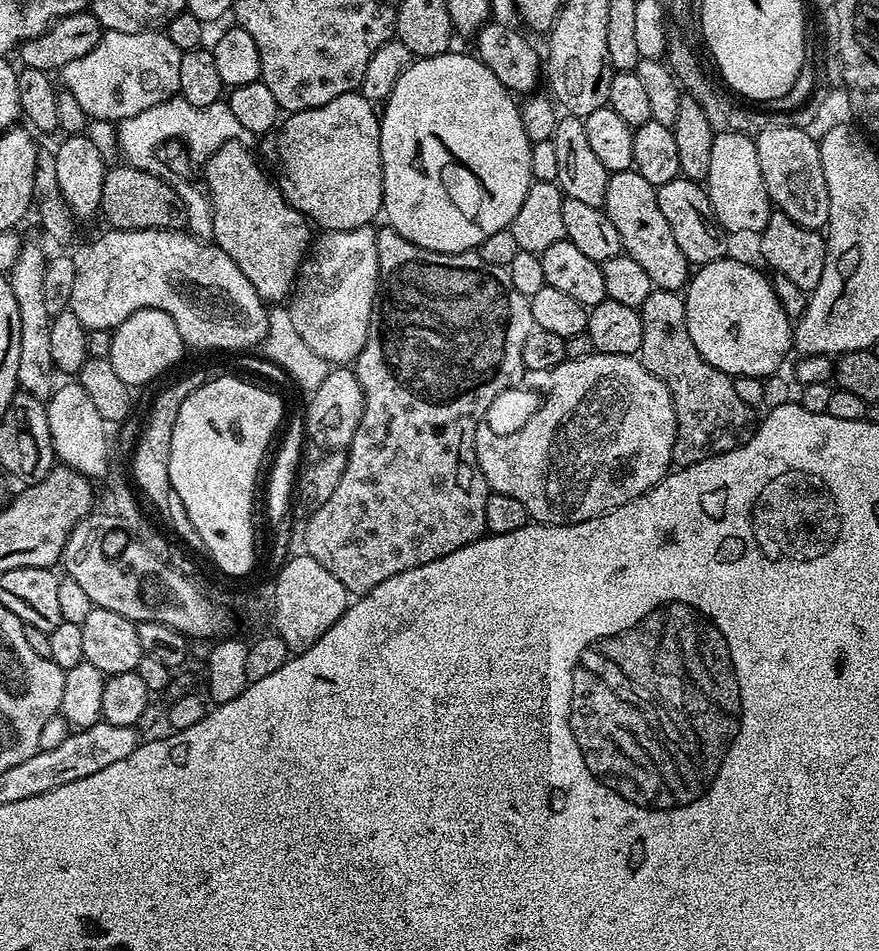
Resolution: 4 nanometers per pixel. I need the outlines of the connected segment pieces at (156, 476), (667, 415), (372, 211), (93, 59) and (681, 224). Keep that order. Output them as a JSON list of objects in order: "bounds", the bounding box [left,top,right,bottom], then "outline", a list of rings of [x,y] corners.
[{"bounds":[130,368,221,554],"outline":[[[200,368],[197,372],[192,372],[189,376],[184,376],[181,380],[174,381],[169,388],[162,389],[157,394],[156,401],[152,404],[152,409],[148,412],[148,420],[146,416],[143,421],[140,438],[134,445],[136,453],[132,456],[132,474],[130,472],[130,476],[132,480],[133,478],[136,479],[136,482],[134,481],[135,487],[141,493],[144,491],[154,503],[164,504],[173,530],[198,554],[204,552],[204,543],[202,538],[198,538],[198,530],[194,530],[190,518],[186,514],[186,506],[182,506],[182,502],[174,498],[172,483],[170,482],[170,474],[168,473],[170,438],[174,438],[174,422],[178,422],[178,410],[182,410],[182,402],[186,402],[186,398],[190,398],[190,394],[194,394],[194,390],[198,390],[206,382],[217,380],[221,374],[221,369]]]},{"bounds":[476,354,676,524],"outline":[[[593,354],[582,357],[580,360],[565,359],[557,368],[551,368],[548,372],[539,373],[539,391],[542,399],[539,401],[536,412],[542,412],[542,428],[538,430],[540,436],[550,438],[550,452],[476,452],[476,461],[486,478],[489,489],[493,493],[510,495],[518,499],[528,512],[529,517],[538,524],[581,524],[592,520],[596,516],[603,516],[605,512],[613,512],[618,506],[646,494],[663,476],[667,476],[673,467],[672,451],[676,441],[676,411],[672,405],[670,390],[657,376],[650,374],[640,365],[636,356],[602,356]]]},{"bounds":[275,91,384,232],"outline":[[[359,91],[347,92],[317,108],[285,115],[278,131],[275,133],[275,136],[277,135],[276,172],[280,175],[280,180],[278,179],[280,192],[290,202],[290,206],[294,206],[294,210],[298,210],[303,216],[308,217],[315,227],[317,224],[317,229],[326,232],[345,232],[355,228],[366,228],[373,223],[372,219],[376,215],[378,217],[381,215],[384,206],[384,167],[382,166],[382,154],[380,153],[380,116],[377,109],[375,112],[372,108],[375,108],[373,101],[367,100],[366,97],[360,95]]]},{"bounds":[58,30,181,122],"outline":[[[160,30],[122,34],[105,31],[104,36],[86,54],[86,58],[78,58],[78,62],[70,62],[59,69],[58,76],[64,79],[63,87],[74,96],[75,101],[93,121],[113,120],[119,122],[126,118],[134,118],[134,114],[142,114],[142,110],[150,110],[150,106],[158,106],[158,102],[173,99],[179,93],[178,62],[181,50],[170,42],[170,38]]]},{"bounds":[657,174,726,266],"outline":[[[679,174],[672,181],[657,187],[658,206],[674,233],[682,254],[686,254],[689,265],[701,266],[715,260],[725,259],[726,231],[715,216],[714,206],[708,197],[707,187],[703,183],[690,180]]]}]

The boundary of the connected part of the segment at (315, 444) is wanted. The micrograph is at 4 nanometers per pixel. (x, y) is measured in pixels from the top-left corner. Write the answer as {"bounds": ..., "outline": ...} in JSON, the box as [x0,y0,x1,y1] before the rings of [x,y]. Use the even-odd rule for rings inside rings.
{"bounds":[304,366,365,458],"outline":[[[348,366],[333,367],[320,388],[314,390],[309,398],[311,400],[304,420],[306,424],[305,453],[309,457],[317,458],[330,452],[347,449],[352,444],[365,406],[364,391],[357,380],[355,371]]]}

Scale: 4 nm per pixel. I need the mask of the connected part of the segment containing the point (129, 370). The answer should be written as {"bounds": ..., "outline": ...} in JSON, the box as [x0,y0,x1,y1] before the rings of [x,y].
{"bounds":[107,308,186,390],"outline":[[[143,308],[134,314],[130,314],[130,318],[126,318],[126,322],[119,324],[112,332],[110,354],[107,359],[114,366],[118,378],[122,378],[122,382],[126,382],[129,388],[133,390],[139,390],[143,384],[158,379],[167,368],[174,367],[179,362],[180,355],[183,352],[186,352],[186,345],[184,339],[178,334],[178,326],[174,326],[174,318],[162,310]]]}

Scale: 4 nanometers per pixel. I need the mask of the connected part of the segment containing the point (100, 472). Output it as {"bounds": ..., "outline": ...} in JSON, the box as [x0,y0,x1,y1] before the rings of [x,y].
{"bounds":[46,382,110,477],"outline":[[[78,382],[64,383],[61,383],[46,401],[50,438],[54,442],[56,459],[63,467],[73,468],[75,472],[86,477],[107,477],[110,460],[107,432],[109,429],[106,427],[106,421],[98,414],[94,402],[90,402],[90,394],[86,394],[86,390],[82,390]]]}

